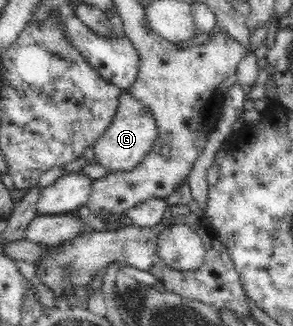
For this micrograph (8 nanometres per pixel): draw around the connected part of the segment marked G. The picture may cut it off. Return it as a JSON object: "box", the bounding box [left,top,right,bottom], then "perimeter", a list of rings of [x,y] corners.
{"box":[93,91,158,173],"perimeter":[[[122,91],[112,124],[98,142],[93,144],[95,159],[112,173],[133,169],[150,152],[157,138],[158,125],[153,112],[129,92]]]}

